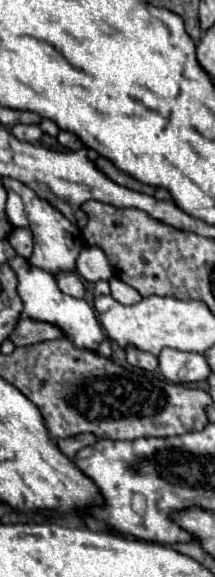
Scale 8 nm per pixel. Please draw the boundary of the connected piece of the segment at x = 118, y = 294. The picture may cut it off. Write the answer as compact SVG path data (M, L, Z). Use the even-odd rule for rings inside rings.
M111 278L109 284L111 284L111 296L117 302L121 302L121 304L135 304L135 302L141 300L141 294L135 288L131 288L125 282L121 282L119 278Z

